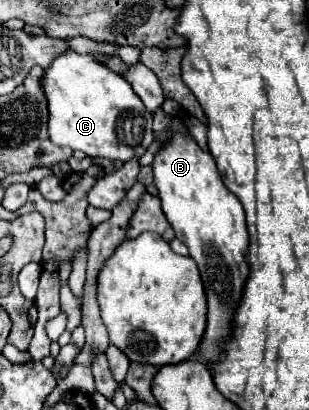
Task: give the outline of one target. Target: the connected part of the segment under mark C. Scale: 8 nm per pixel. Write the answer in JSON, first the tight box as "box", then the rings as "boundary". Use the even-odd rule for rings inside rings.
{"box":[43,50,155,162],"boundary":[[[69,50],[67,54],[57,56],[51,68],[43,74],[43,90],[49,100],[49,138],[57,146],[81,150],[87,156],[127,162],[131,158],[141,158],[155,142],[153,114],[145,108],[139,96],[135,96],[131,84],[127,84],[121,74],[95,62],[89,54],[77,54]]]}

